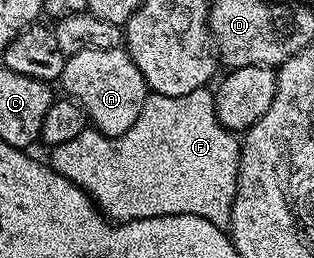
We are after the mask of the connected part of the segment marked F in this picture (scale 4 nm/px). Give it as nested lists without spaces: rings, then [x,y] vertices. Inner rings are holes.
[[[209,88],[192,91],[192,95],[147,96],[140,111],[140,119],[119,137],[105,137],[88,127],[76,139],[60,143],[49,150],[50,168],[64,175],[75,185],[82,186],[94,199],[94,204],[115,222],[139,221],[164,215],[200,215],[212,223],[229,226],[238,190],[240,141],[220,123],[214,106],[214,95]]]

